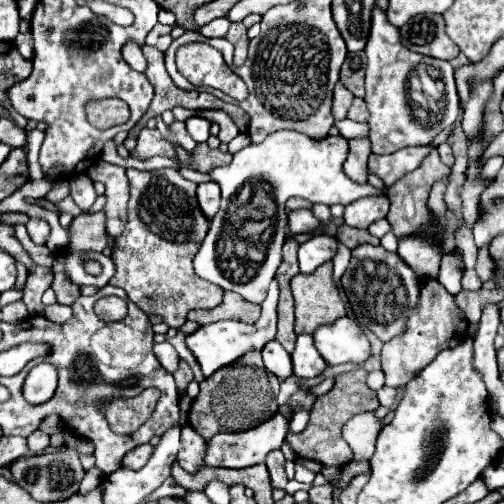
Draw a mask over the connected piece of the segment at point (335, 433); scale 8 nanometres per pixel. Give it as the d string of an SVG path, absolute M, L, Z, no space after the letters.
M358 368L354 372L348 372L348 374L342 374L336 378L332 390L324 396L320 396L314 406L312 406L312 412L310 412L310 422L308 426L294 434L294 432L288 432L286 436L286 442L288 446L300 456L300 458L310 458L310 460L316 460L320 462L322 466L336 466L336 468L342 468L344 462L350 462L352 460L352 448L346 444L346 440L342 438L342 426L358 412L366 412L366 410L376 410L380 404L378 404L378 398L376 398L376 392L370 390L366 386L366 370Z

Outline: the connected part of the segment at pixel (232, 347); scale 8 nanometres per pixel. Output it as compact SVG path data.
M272 280L270 288L268 288L268 296L260 304L262 314L260 314L258 322L244 324L244 322L224 320L224 322L214 322L214 324L200 326L194 334L186 336L186 344L192 350L192 354L196 356L196 360L200 362L200 368L202 368L204 376L210 376L216 370L240 360L250 350L262 350L270 340L274 340L274 336L276 336L276 304L278 304L278 284L276 284L276 280Z

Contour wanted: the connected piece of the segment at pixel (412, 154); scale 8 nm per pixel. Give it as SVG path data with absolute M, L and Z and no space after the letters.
M416 146L416 148L402 148L390 156L370 154L368 170L372 174L376 174L386 184L386 188L390 188L406 172L412 172L416 166L420 166L420 162L428 154L428 150L430 150L430 146Z

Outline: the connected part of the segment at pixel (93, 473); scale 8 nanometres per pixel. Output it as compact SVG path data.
M90 468L90 470L84 474L84 480L82 480L78 492L80 492L80 494L88 494L90 490L94 490L94 488L100 484L100 478L102 478L100 470L98 470L98 468Z

